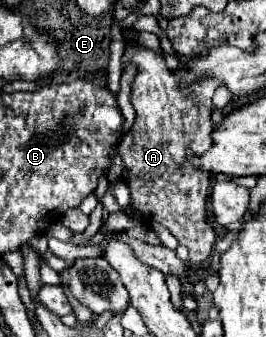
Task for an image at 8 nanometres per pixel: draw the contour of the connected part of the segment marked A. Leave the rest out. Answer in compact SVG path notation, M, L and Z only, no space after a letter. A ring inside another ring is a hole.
M129 37L123 67L127 63L135 63L139 71L131 91L131 103L137 117L117 147L125 165L121 181L131 191L131 207L139 213L139 219L149 225L165 225L177 241L189 249L189 259L201 263L211 257L217 241L217 231L209 225L205 213L211 173L193 167L193 163L187 161L187 151L193 149L201 155L213 147L211 107L197 105L197 101L211 101L215 89L223 83L218 79L205 79L205 83L197 83L197 99L189 99L189 95L177 87L177 79L173 79L173 71L167 69L165 59L159 53L133 43Z

